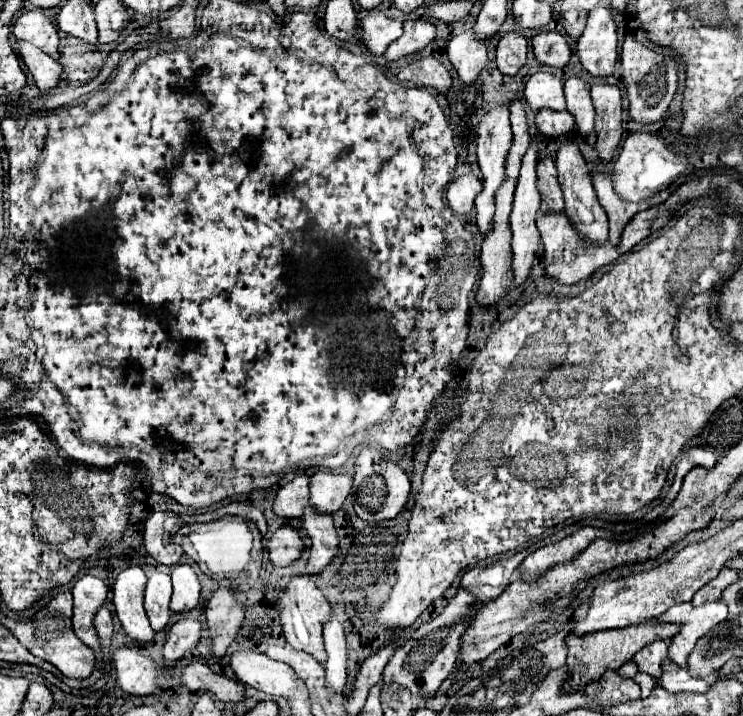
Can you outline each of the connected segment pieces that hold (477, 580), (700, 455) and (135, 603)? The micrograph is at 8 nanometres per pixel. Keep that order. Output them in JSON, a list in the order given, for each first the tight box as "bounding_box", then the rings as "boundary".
[{"bounding_box":[461,551,523,601],"boundary":[[[519,551],[513,557],[499,559],[491,565],[473,567],[463,575],[461,587],[469,589],[475,597],[479,597],[483,601],[495,599],[511,583],[511,577],[513,577],[515,569],[521,565],[521,561],[523,561],[523,557],[521,557],[521,551]]]},{"bounding_box":[667,449,717,501],"boundary":[[[689,449],[685,453],[681,453],[681,459],[677,463],[677,471],[675,471],[675,479],[673,479],[673,485],[671,485],[671,491],[667,495],[667,501],[671,501],[675,497],[675,493],[679,491],[681,487],[681,481],[683,477],[693,469],[693,467],[713,467],[713,463],[717,463],[717,457],[709,451],[703,451],[703,449]]]},{"bounding_box":[113,567,155,641],"boundary":[[[127,567],[117,575],[117,581],[113,585],[113,603],[117,619],[121,621],[127,635],[135,641],[151,641],[155,635],[143,609],[145,583],[147,577],[141,567]]]}]

